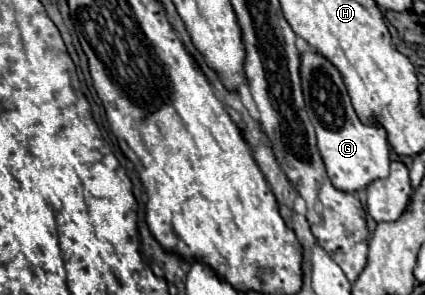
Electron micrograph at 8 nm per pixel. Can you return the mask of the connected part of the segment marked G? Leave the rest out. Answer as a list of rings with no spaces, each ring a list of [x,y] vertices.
[[[315,50],[305,52],[301,54],[301,82],[307,114],[317,132],[317,148],[323,156],[333,186],[353,194],[359,190],[367,190],[375,180],[387,178],[391,164],[387,134],[379,126],[361,124],[361,120],[355,116],[337,68],[329,60],[323,60],[323,56],[319,56]]]

